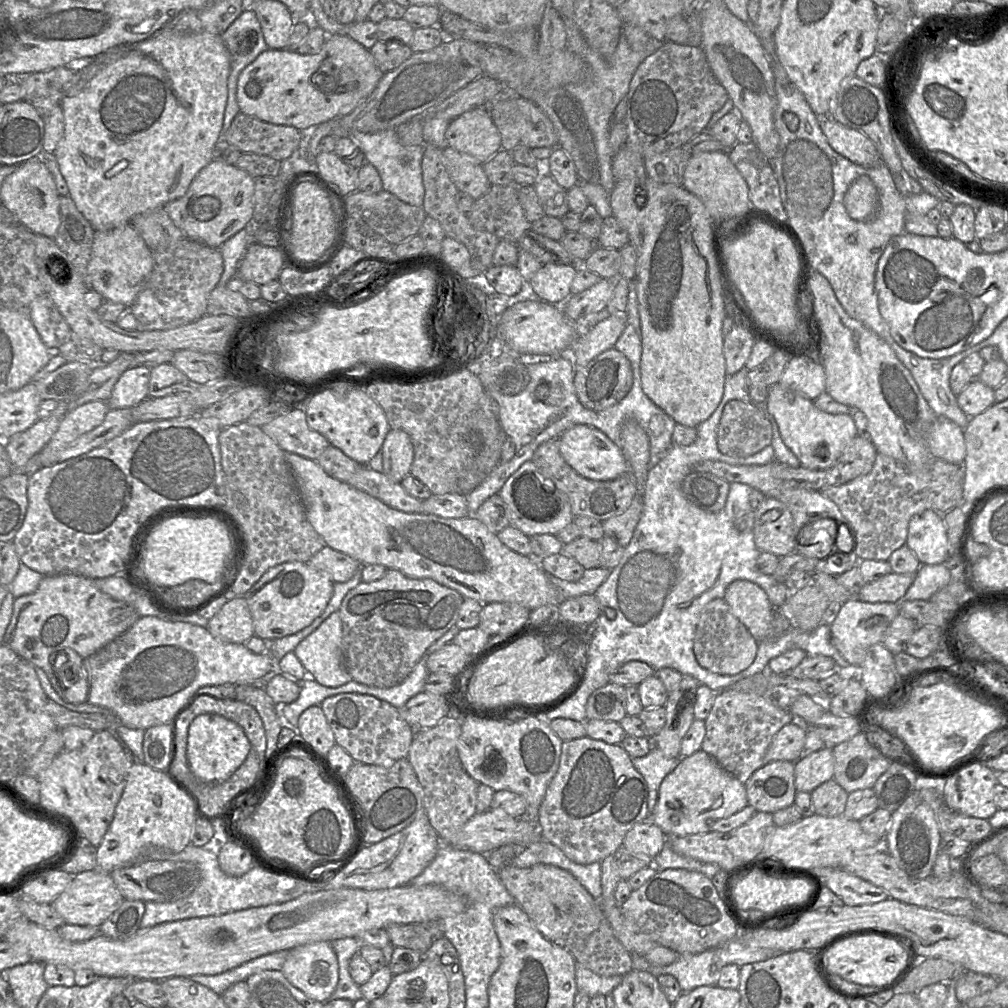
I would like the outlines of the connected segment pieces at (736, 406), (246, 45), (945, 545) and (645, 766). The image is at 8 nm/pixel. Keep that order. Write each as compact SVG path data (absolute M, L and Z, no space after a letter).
M731 400L725 405L717 433L721 453L748 457L770 445L771 440L771 424L755 404Z
M246 8L221 34L223 43L231 57L231 70L228 77L228 99L224 112L221 136L235 116L240 113L237 103L237 83L241 71L268 49L261 24L255 12Z
M933 510L914 515L905 543L921 565L942 564L949 558L949 542L944 516Z
M651 748L644 757L632 758L635 769L644 777L648 786L648 812L651 815L659 797L662 780L679 764L681 758L667 758L658 748Z

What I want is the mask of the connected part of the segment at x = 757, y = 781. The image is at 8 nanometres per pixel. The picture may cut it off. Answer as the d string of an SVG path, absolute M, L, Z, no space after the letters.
M778 760L757 769L745 784L748 804L757 812L775 812L795 805L794 762Z

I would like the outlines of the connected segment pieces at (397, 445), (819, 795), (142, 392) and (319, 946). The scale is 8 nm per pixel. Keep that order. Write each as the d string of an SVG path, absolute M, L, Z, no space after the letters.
M391 429L381 447L383 473L391 480L401 483L410 474L414 460L414 446L410 436L403 430Z
M833 778L811 793L814 813L823 817L843 816L848 794Z
M136 366L124 371L107 401L109 408L133 408L148 398L150 369Z
M328 941L289 950L281 972L290 984L321 1003L330 1000L339 979L337 956Z

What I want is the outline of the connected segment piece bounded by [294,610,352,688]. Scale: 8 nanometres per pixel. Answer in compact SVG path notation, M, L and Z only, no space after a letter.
M339 610L332 613L316 630L294 649L305 670L322 686L335 688L352 681L343 664L342 621Z

